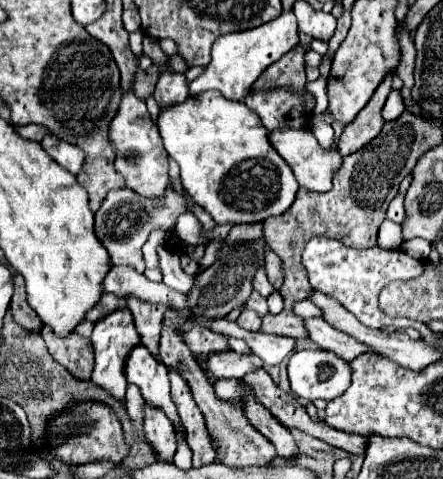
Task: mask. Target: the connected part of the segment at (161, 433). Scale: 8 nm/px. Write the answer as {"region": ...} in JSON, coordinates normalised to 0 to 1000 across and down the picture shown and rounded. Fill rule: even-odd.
{"region":[[[334,846],[325,850],[325,871],[325,912],[352,946],[352,962],[388,967],[388,954],[397,946],[397,904],[388,896],[388,883],[379,883],[379,871],[370,871],[370,862]]]}

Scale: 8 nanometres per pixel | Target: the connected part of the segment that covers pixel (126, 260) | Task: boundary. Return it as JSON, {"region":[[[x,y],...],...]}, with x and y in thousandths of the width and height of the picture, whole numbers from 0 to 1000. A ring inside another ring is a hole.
{"region":[[[379,390],[379,407],[370,407],[375,428],[357,428],[343,424],[334,415],[316,415],[316,407],[298,403],[293,395],[280,399],[248,399],[226,432],[226,441],[217,445],[217,491],[230,503],[230,511],[244,520],[248,541],[257,553],[293,553],[307,566],[325,566],[325,541],[321,541],[321,511],[330,507],[334,491],[343,486],[343,478],[361,474],[370,482],[379,482],[384,474],[397,470],[397,453],[420,436],[420,420],[411,407],[393,403]]]}

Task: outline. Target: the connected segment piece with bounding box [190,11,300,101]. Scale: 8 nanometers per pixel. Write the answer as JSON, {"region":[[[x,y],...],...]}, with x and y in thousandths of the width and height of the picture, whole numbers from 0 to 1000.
{"region":[[[641,23],[628,40],[605,44],[587,56],[501,73],[479,94],[474,136],[447,165],[429,173],[429,198],[451,198],[460,190],[488,186],[524,211],[546,211],[569,186],[569,173],[591,157],[591,148],[623,123],[632,123],[641,111],[664,102],[673,90],[673,52],[659,23]]]}

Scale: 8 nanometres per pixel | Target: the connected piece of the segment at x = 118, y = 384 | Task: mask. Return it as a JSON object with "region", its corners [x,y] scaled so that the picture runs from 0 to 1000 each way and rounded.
{"region":[[[266,645],[266,649],[248,653],[244,662],[226,666],[208,695],[208,720],[212,720],[212,737],[217,737],[217,766],[208,779],[208,795],[221,808],[239,812],[257,833],[284,841],[280,825],[284,825],[289,795],[280,783],[280,766],[284,766],[284,749],[289,749],[293,733],[316,720],[316,699],[307,695],[302,674],[298,674],[298,653],[289,645]]]}

